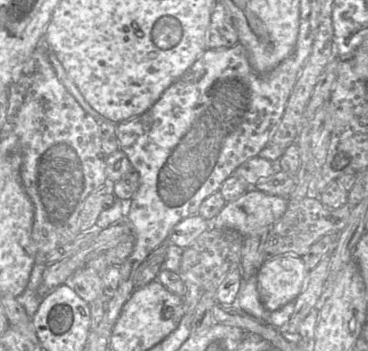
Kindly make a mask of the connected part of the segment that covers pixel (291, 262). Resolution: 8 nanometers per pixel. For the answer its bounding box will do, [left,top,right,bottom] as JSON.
[256,255,308,312]

